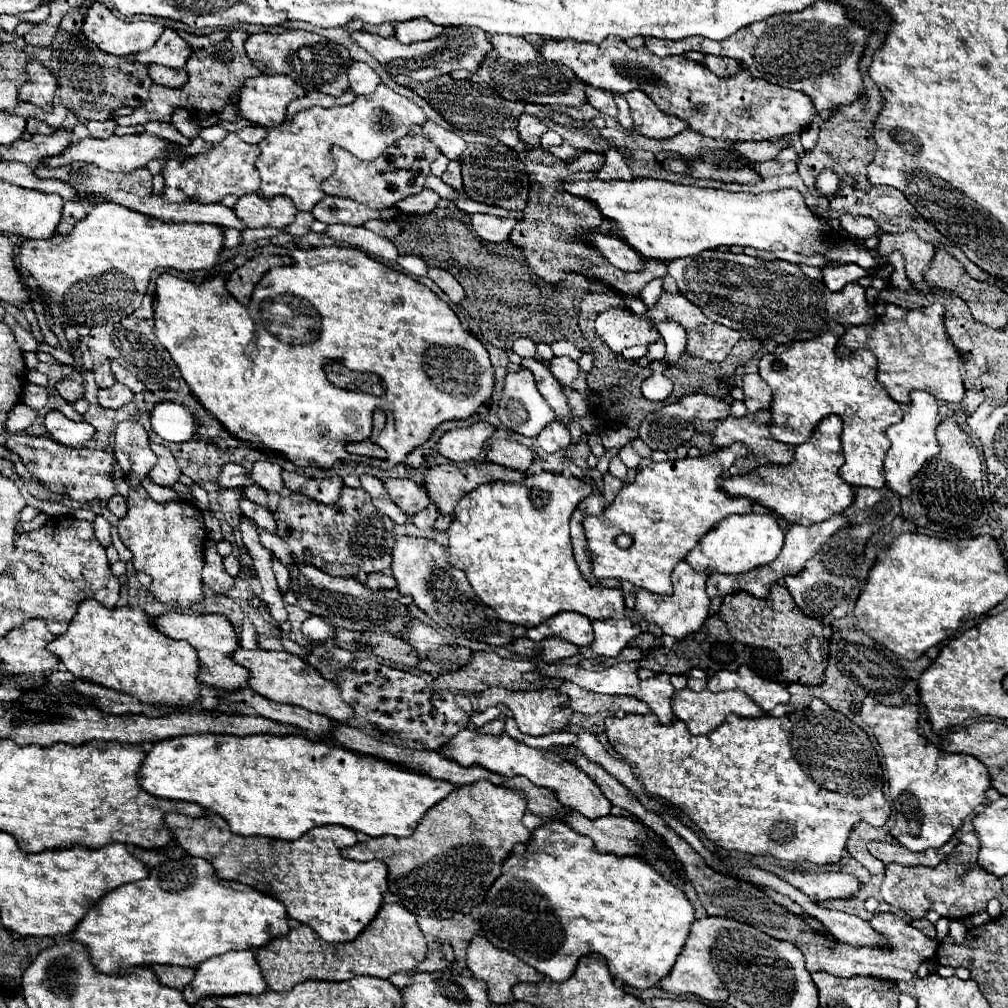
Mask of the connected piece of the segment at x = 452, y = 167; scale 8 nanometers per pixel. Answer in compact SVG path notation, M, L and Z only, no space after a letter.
M448 162L446 172L442 174L442 180L452 186L454 190L462 190L462 174L460 174L460 162Z

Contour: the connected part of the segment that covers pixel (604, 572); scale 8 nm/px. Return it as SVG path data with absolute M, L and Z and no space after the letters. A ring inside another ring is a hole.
M734 444L698 458L652 462L638 470L632 484L624 484L616 500L600 514L586 516L582 526L592 552L592 572L596 578L630 580L660 596L672 596L670 574L686 558L696 542L732 514L750 514L754 502L742 496L730 496L720 486L720 474L740 456L746 456L744 444ZM632 534L634 544L628 550L616 546L616 536Z

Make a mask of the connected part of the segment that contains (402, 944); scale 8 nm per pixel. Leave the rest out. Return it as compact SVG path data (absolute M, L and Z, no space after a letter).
M384 904L372 924L352 942L328 944L310 928L300 924L290 930L288 936L272 940L268 946L256 950L256 962L270 990L286 992L306 980L340 982L350 980L358 974L388 978L394 972L406 972L416 968L426 956L428 944L420 932L416 918L400 904Z

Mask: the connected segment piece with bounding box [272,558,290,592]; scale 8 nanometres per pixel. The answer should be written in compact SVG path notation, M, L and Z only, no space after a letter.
M274 558L274 560L272 560L272 570L274 570L274 576L276 576L276 580L278 580L280 590L282 590L282 592L288 592L288 580L290 580L290 576L288 576L286 566L280 564L280 560Z

